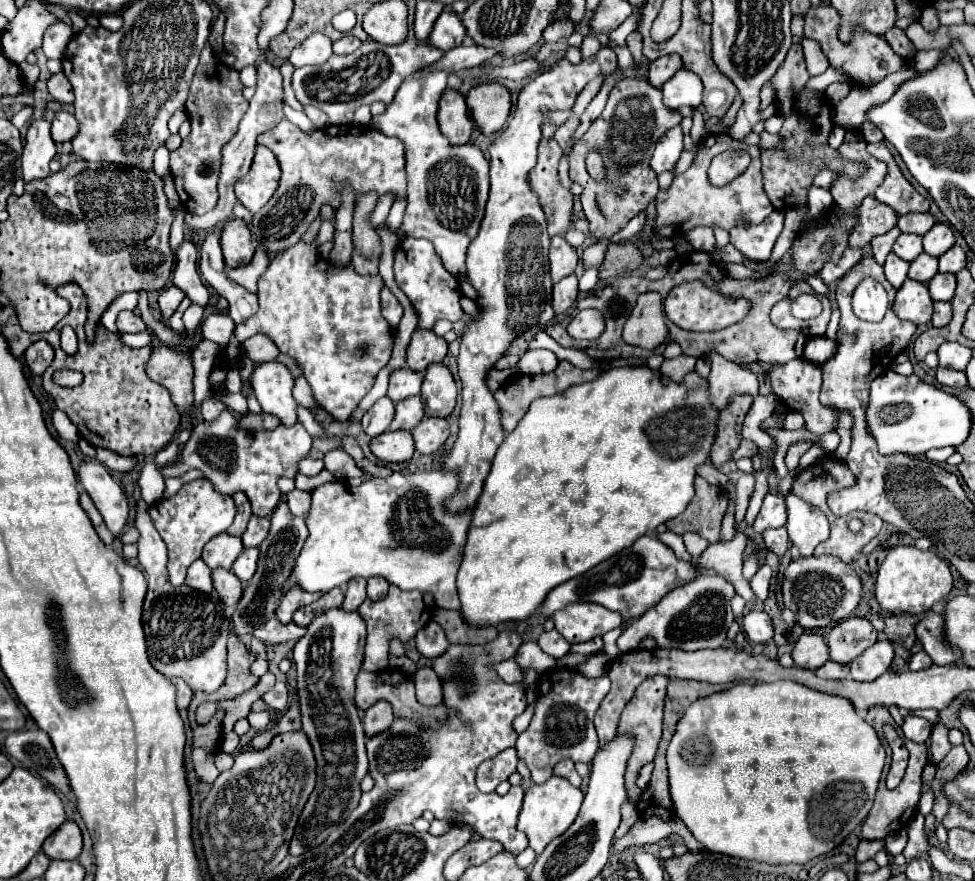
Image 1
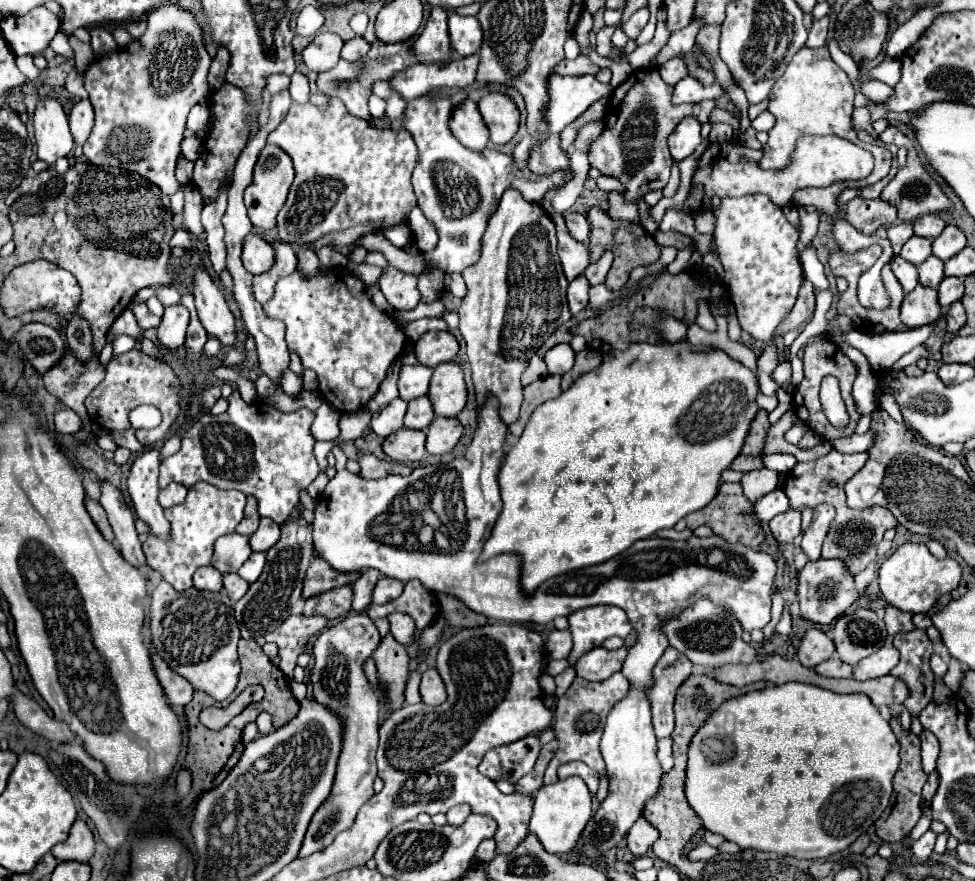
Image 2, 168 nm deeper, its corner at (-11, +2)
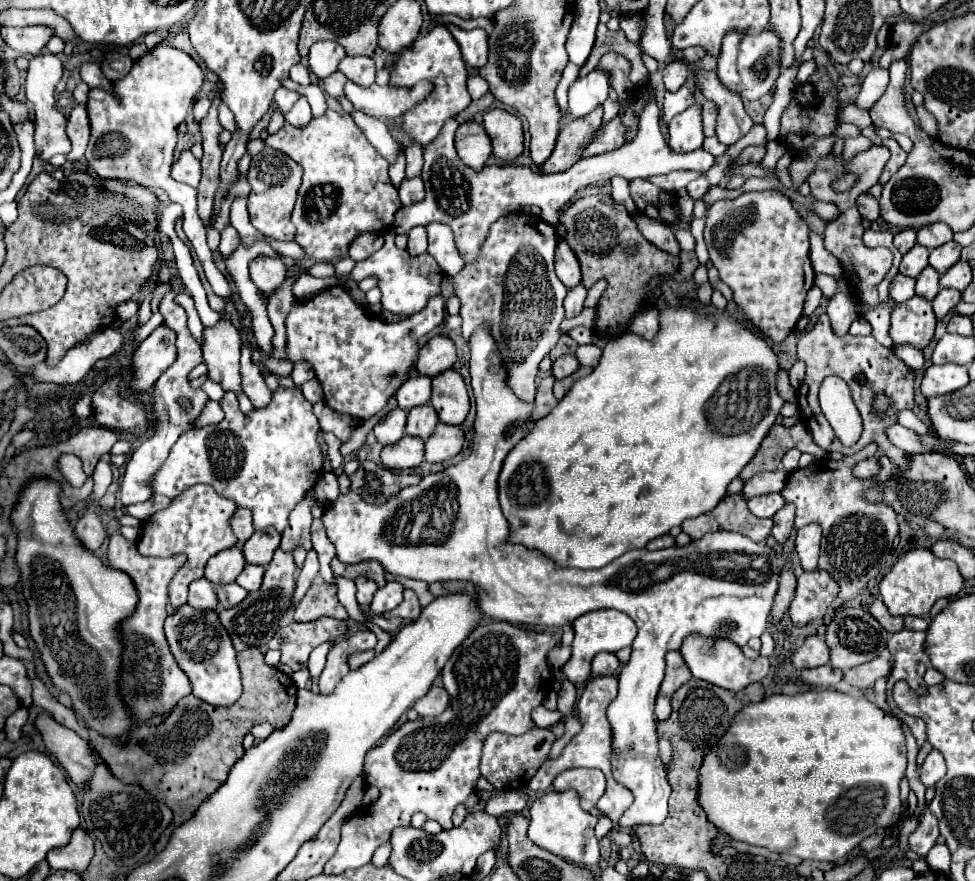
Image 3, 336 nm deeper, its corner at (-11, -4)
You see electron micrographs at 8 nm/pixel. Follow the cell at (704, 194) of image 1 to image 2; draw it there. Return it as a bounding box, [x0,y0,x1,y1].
[692,136,874,208]

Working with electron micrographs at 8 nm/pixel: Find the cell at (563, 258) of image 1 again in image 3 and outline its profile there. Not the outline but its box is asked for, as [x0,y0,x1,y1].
[556,240,580,288]

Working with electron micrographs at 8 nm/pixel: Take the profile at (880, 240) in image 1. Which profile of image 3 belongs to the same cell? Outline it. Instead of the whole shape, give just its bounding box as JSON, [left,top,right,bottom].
[894,230,916,254]

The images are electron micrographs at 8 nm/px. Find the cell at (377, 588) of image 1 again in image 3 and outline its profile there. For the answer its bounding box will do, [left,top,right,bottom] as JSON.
[370,582,404,616]

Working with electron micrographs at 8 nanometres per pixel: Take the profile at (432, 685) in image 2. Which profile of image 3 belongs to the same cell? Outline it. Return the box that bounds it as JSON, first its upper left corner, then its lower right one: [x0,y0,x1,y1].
[414,686,448,716]

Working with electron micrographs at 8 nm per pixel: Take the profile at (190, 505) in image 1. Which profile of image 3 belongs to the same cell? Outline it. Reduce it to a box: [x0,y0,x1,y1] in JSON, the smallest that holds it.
[136,484,238,610]

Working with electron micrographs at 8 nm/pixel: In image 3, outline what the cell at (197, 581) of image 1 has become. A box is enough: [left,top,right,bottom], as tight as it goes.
[188,578,218,610]

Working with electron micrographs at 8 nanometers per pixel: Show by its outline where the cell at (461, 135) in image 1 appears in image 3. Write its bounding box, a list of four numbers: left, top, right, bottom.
[456,120,492,170]

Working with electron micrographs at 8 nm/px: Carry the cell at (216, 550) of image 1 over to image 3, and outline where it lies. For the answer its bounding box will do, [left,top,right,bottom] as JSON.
[204,546,246,586]

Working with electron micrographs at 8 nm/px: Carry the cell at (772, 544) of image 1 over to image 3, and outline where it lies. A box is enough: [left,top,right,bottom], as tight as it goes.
[772,504,794,544]

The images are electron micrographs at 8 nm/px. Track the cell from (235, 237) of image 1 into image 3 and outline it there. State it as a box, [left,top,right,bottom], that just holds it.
[250,256,286,294]

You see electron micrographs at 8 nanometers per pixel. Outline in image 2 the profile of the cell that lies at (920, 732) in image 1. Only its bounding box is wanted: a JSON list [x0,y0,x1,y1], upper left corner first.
[920,730,940,774]

